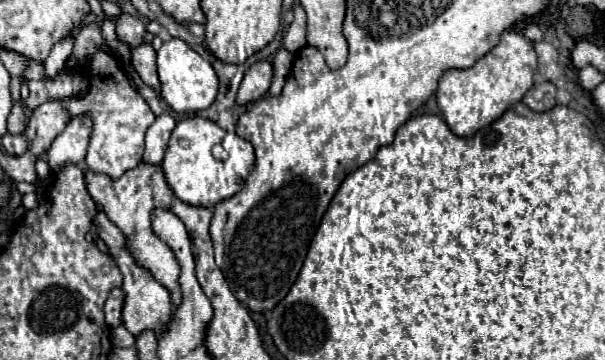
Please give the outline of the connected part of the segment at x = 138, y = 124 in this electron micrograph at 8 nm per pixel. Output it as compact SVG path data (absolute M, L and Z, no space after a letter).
M94 53L84 65L86 75L90 77L90 89L84 97L64 99L64 107L70 115L88 113L94 121L94 131L90 137L90 147L86 153L88 169L96 173L106 173L112 179L118 179L128 169L134 169L144 155L144 133L156 119L148 103L138 95L130 85L128 77L120 69L116 57L110 53Z

